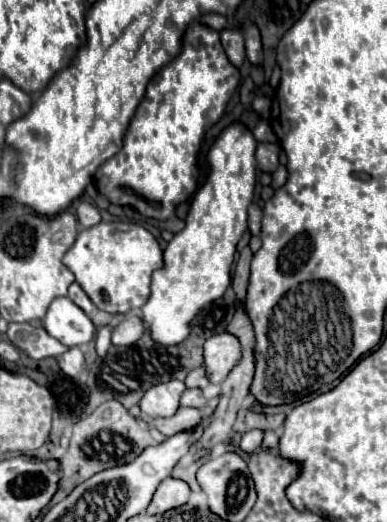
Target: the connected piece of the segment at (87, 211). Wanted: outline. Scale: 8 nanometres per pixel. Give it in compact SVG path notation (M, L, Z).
M83 201L77 207L77 219L79 219L79 225L87 229L89 225L97 225L101 221L101 215L99 215L99 211L93 205L89 205L89 203Z

